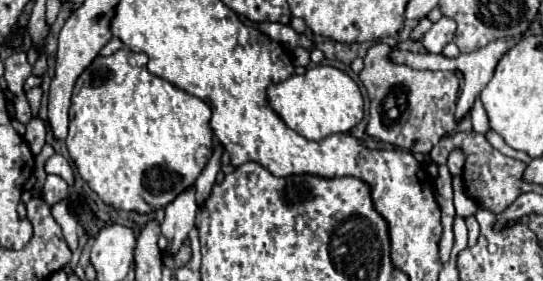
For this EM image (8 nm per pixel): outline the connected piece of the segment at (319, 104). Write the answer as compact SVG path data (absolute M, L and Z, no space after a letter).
M310 65L304 75L292 75L282 83L270 85L268 101L290 129L310 141L322 141L334 133L346 133L364 117L364 99L358 85L344 71L330 65Z

